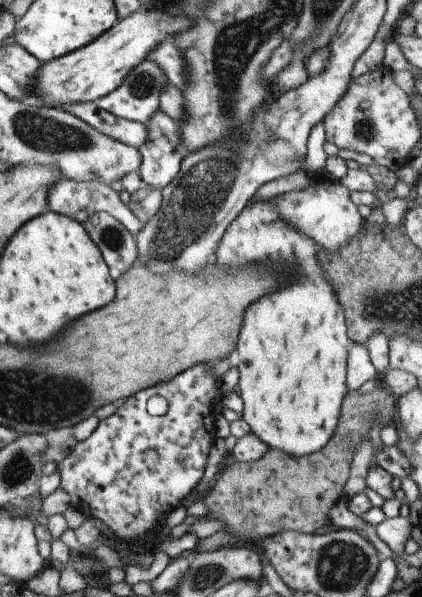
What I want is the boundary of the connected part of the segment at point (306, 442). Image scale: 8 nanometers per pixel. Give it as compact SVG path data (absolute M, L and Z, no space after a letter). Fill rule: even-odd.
M252 203L230 221L211 259L216 259L216 263L224 267L240 267L250 261L286 261L290 265L294 263L294 269L298 271L298 281L270 293L268 297L254 301L244 313L236 343L238 383L235 391L242 399L242 411L239 414L250 427L249 433L256 435L266 447L278 449L288 457L302 457L314 453L330 439L340 417L340 405L347 392L345 373L349 339L342 321L342 309L332 297L332 289L328 287L328 283L322 281L324 275L316 265L312 241L288 229L284 221L276 217L276 211L268 203Z

